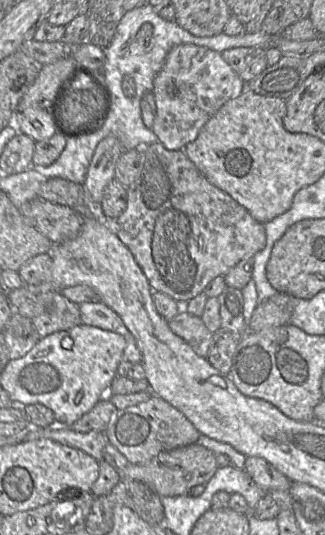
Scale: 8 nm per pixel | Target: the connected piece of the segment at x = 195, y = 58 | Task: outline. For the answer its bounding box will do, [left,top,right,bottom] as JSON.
[151,44,246,150]

